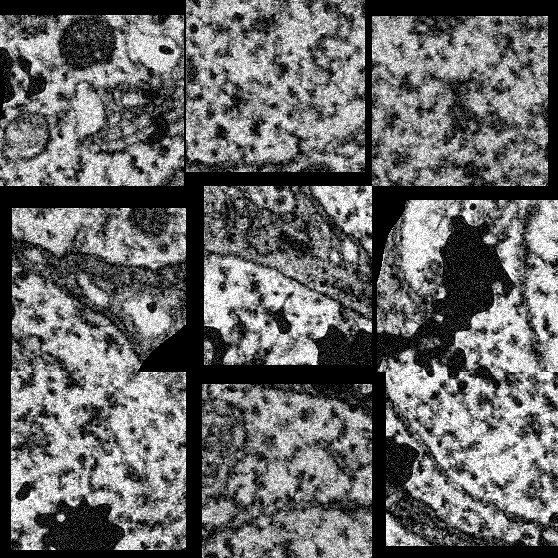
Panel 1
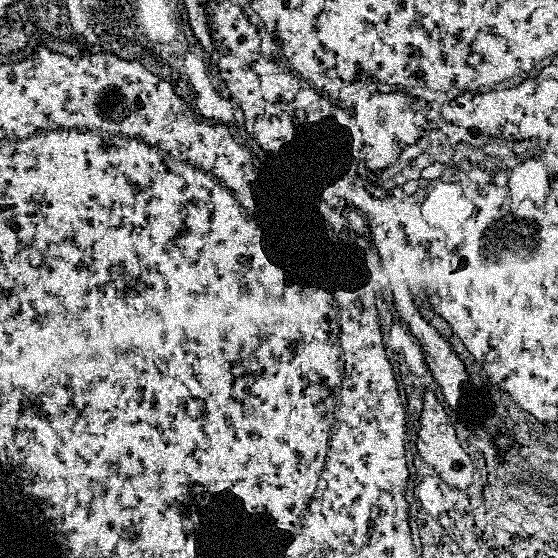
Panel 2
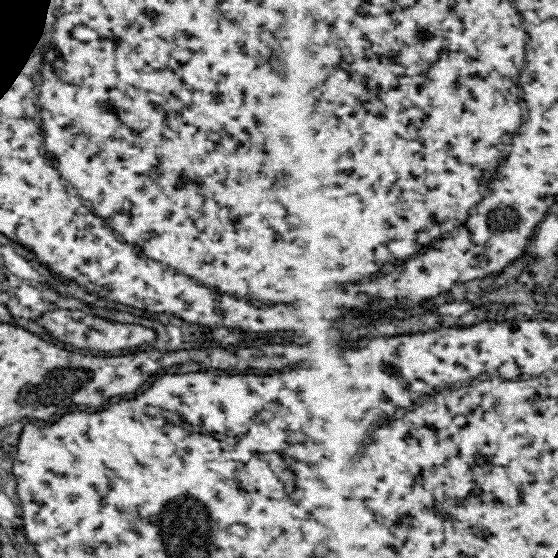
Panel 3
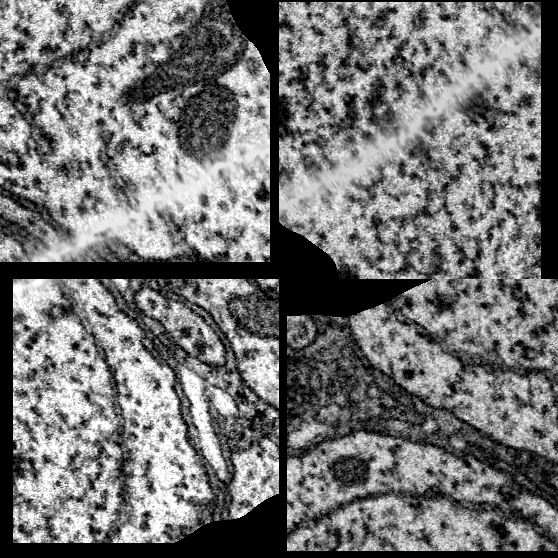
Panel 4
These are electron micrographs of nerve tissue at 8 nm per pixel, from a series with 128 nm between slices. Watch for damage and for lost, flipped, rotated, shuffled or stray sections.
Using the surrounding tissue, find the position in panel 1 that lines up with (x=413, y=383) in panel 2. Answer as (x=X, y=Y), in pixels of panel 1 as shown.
(x=317, y=219)

